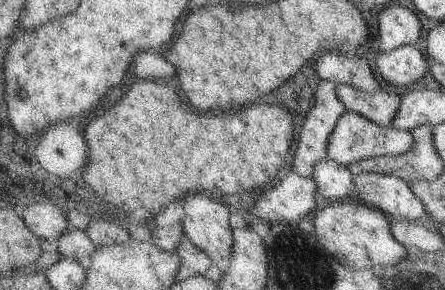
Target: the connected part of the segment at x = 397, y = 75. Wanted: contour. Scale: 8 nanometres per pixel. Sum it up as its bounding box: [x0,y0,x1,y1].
[376,45,427,88]

